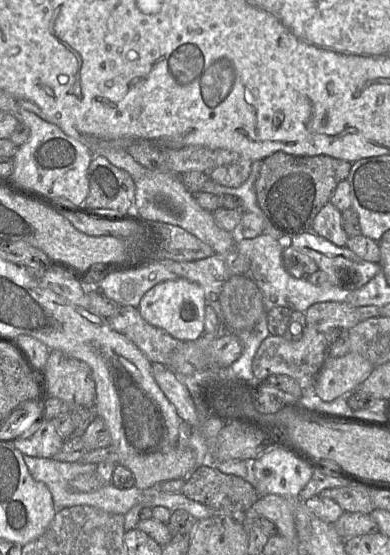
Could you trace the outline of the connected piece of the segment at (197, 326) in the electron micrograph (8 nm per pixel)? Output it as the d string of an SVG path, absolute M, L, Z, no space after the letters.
M186 279L169 280L156 284L141 298L139 312L151 325L178 340L196 340L204 333L206 301L202 287Z

